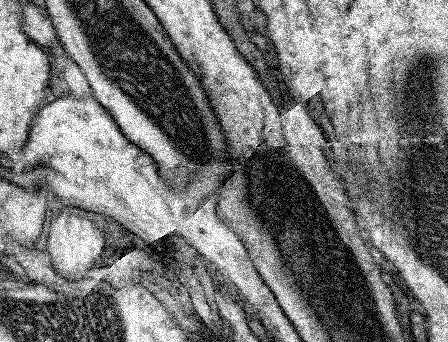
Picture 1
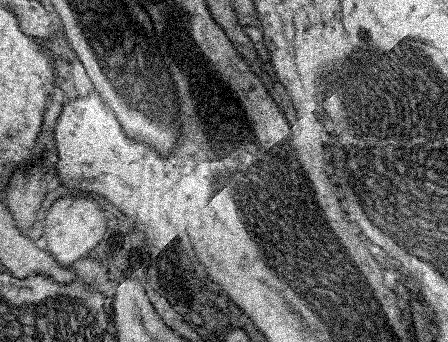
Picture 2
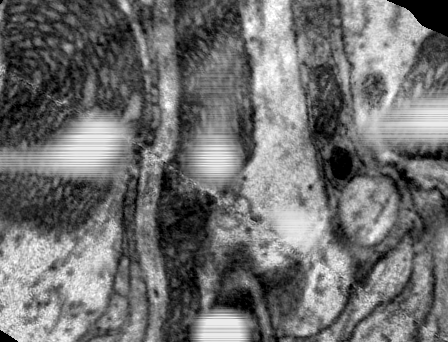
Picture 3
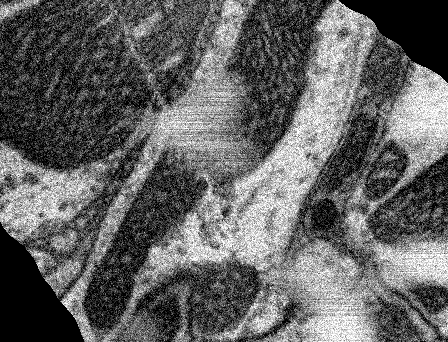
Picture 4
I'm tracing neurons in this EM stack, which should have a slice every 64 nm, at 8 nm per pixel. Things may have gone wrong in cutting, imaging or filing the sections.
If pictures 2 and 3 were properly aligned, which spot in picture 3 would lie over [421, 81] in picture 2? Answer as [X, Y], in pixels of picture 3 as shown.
[13, 148]

